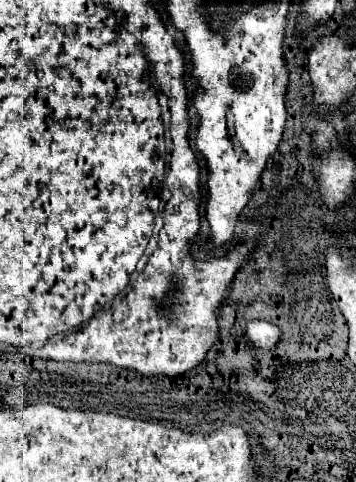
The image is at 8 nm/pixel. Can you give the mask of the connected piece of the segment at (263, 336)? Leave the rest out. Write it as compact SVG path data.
M266 320L248 322L246 336L260 350L276 350L276 346L280 344L280 338L282 338L280 328L272 322L266 322Z

